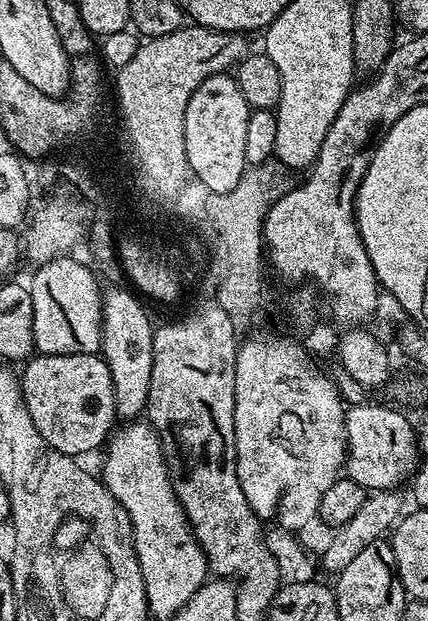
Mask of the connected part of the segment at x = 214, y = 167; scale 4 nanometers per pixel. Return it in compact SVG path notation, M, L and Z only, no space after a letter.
M222 74L207 78L197 87L187 102L187 114L183 122L185 153L191 170L209 188L210 192L230 192L246 170L245 145L250 106L243 98L236 79Z

